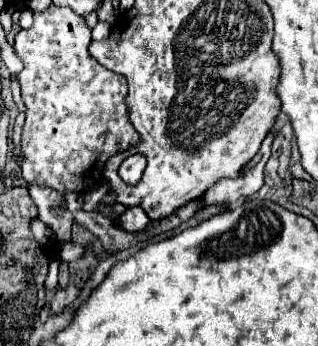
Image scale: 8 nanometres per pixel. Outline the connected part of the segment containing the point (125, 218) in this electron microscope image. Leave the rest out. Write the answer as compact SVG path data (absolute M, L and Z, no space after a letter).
M138 206L126 208L126 210L120 214L118 220L120 220L120 224L122 224L122 230L126 230L126 232L140 232L140 230L144 230L144 228L150 224L146 212L144 212L142 208L138 208Z

